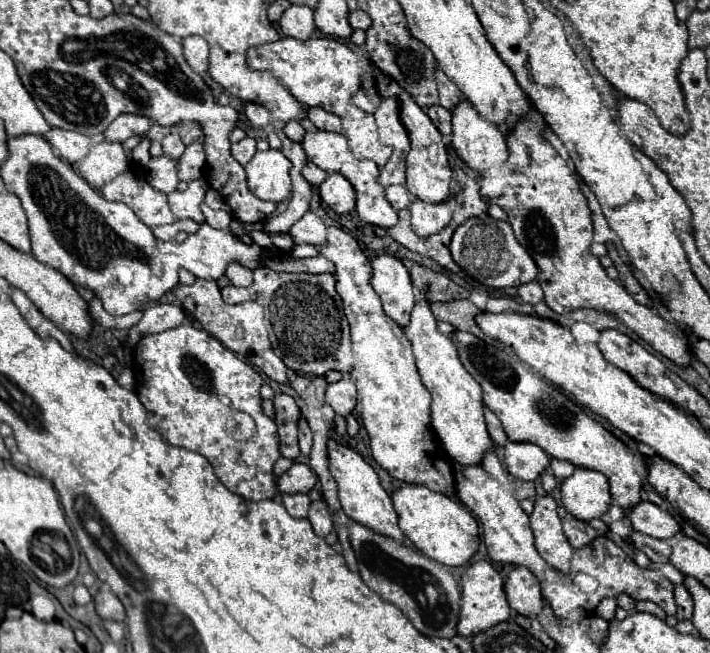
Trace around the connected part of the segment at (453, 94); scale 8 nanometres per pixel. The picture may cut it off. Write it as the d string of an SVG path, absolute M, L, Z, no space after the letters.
M436 69L436 81L438 81L438 91L440 91L440 105L446 109L452 109L462 101L462 93L456 87L456 83L442 71Z

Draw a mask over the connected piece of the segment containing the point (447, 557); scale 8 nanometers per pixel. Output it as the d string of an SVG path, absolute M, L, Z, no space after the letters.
M404 485L392 495L392 501L398 513L400 529L426 557L448 567L462 567L478 551L480 547L478 521L460 501L436 493L424 485Z

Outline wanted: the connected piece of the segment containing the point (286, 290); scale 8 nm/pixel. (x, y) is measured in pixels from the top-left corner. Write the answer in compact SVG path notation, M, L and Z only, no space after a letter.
M268 267L254 269L254 283L248 287L226 285L222 287L226 303L256 301L260 303L270 321L270 341L274 353L296 373L308 377L326 375L328 371L352 371L352 343L350 327L342 311L342 301L336 291L336 277L330 273L276 273Z

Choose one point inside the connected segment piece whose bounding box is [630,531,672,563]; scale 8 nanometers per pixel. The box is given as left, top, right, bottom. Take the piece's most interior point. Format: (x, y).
(659, 551)

